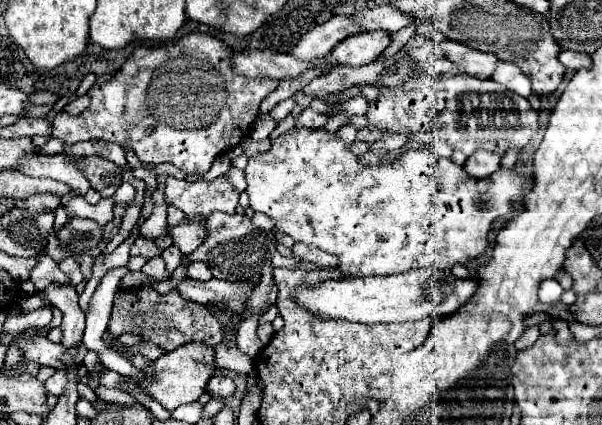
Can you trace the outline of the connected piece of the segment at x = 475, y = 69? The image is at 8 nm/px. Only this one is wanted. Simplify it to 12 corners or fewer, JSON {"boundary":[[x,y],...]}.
{"boundary":[[447,38],[439,48],[461,72],[491,78],[495,54]]}

